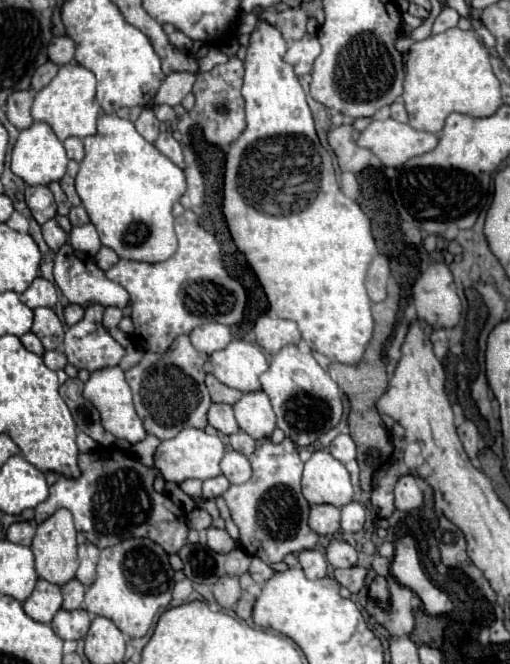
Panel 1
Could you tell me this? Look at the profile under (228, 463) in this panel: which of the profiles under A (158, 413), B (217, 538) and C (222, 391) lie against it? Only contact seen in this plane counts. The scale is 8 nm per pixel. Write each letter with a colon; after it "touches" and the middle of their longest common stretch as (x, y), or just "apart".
A: apart
B: apart
C: apart

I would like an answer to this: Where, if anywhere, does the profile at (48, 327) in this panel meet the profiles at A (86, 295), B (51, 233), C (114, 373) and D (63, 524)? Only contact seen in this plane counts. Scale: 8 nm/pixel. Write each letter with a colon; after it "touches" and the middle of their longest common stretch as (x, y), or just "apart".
A: apart
B: apart
C: apart
D: apart

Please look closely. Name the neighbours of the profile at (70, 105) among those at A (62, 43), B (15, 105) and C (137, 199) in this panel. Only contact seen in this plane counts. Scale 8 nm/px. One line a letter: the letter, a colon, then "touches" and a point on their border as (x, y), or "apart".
A: touches (66, 62)
B: touches (31, 107)
C: touches (96, 127)

